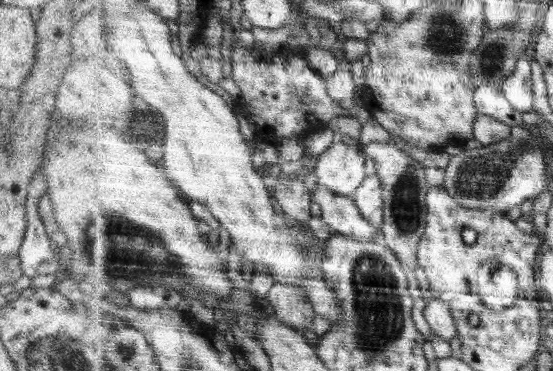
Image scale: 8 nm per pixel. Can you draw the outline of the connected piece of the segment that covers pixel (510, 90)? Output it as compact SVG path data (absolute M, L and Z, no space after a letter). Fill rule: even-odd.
M530 52L518 61L515 71L501 83L509 101L522 112L532 111L535 106L531 61L532 53Z

